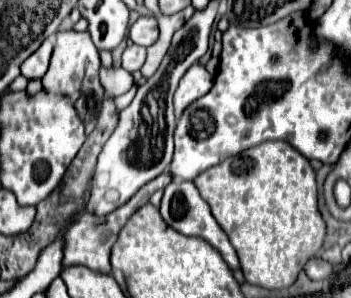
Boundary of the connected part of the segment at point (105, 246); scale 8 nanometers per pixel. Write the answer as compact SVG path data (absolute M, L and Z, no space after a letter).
M164 170L158 178L154 178L152 182L148 182L146 186L142 186L142 190L138 190L138 194L134 194L134 198L130 198L130 202L126 202L126 206L120 206L118 210L114 210L114 214L108 214L106 218L94 218L92 214L84 212L80 220L76 220L66 236L64 236L64 260L62 260L62 266L86 266L94 272L100 272L100 274L110 274L112 272L112 264L110 264L110 250L122 230L122 226L128 222L128 218L144 204L148 204L150 196L154 190L164 190L164 186L168 186L172 182L172 174L168 170Z

